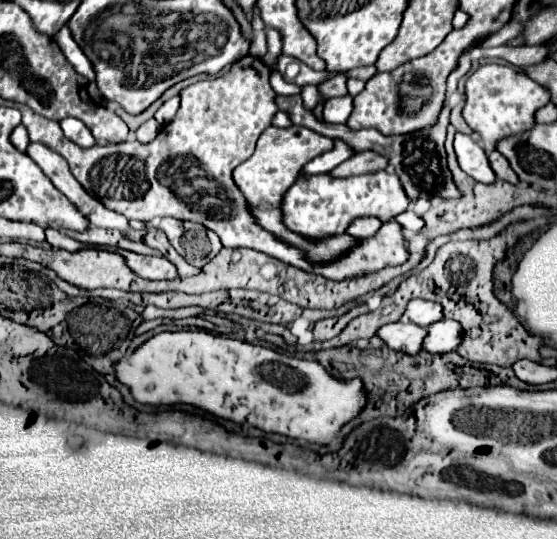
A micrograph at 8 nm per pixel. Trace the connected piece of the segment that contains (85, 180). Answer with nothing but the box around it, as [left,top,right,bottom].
[20,54,406,280]

